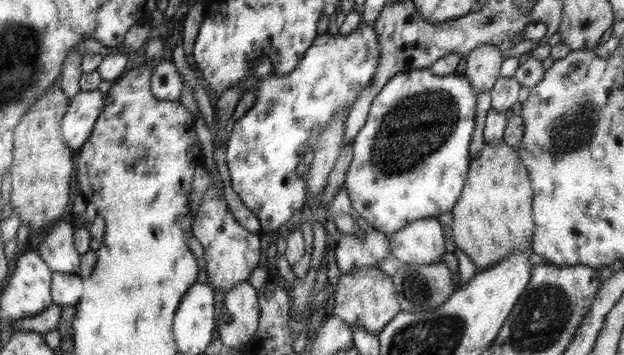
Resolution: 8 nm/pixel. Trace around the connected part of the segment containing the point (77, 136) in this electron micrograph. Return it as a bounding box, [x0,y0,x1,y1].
[62,91,105,152]

